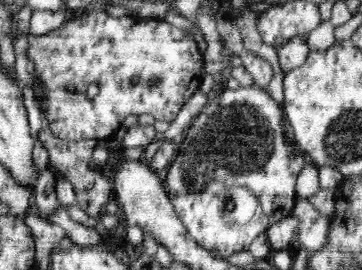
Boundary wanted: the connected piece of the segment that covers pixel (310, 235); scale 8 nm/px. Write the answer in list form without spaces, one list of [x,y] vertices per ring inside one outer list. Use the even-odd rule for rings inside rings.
[[[298,198],[293,208],[293,215],[298,219],[294,240],[306,251],[320,250],[327,238],[327,219],[320,214],[308,199]]]

